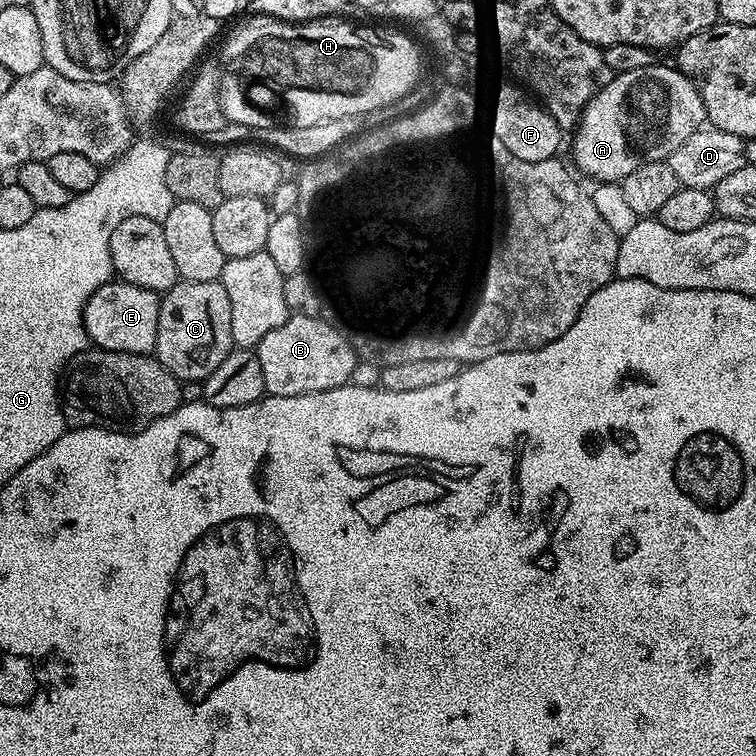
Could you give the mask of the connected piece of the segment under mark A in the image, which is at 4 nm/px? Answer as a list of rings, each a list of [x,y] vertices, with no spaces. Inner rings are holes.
[[[654,62],[642,70],[615,73],[611,82],[581,112],[580,123],[574,129],[576,141],[572,144],[572,152],[576,155],[577,166],[586,175],[593,176],[594,181],[619,182],[646,162],[667,160],[690,134],[705,127],[704,102],[696,83],[685,72],[668,64]]]

